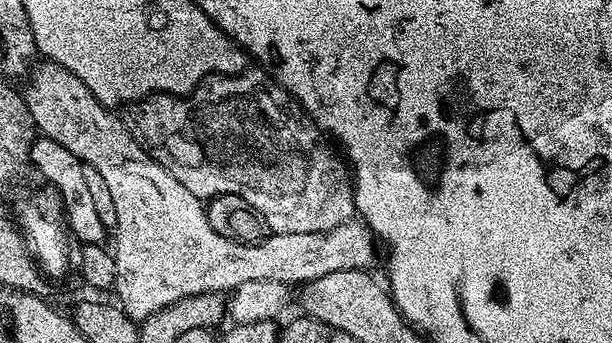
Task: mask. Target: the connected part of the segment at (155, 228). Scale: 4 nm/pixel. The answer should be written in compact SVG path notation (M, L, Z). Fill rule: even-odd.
M45 61L44 66L37 65L27 79L26 101L30 116L37 131L43 137L54 140L66 148L79 162L99 172L106 188L110 188L110 197L114 200L114 213L118 216L114 237L116 237L117 276L114 285L119 307L128 314L133 322L140 324L147 318L159 315L169 306L183 298L198 297L200 294L223 295L237 290L247 282L286 282L303 284L313 282L318 276L343 270L371 271L376 262L378 242L371 230L359 220L343 222L338 228L325 234L269 233L260 242L248 246L244 242L235 242L232 238L218 236L210 228L210 220L205 203L193 196L162 164L158 164L140 145L140 141L125 128L119 117L115 118L109 107L102 105L92 95L90 88L78 80L66 68L54 62Z

